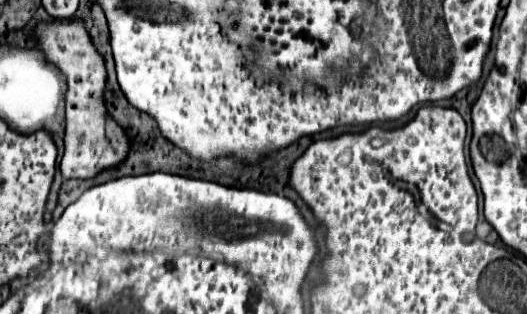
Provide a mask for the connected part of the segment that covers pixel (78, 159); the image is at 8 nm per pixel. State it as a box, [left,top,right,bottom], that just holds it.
[34,22,128,178]

